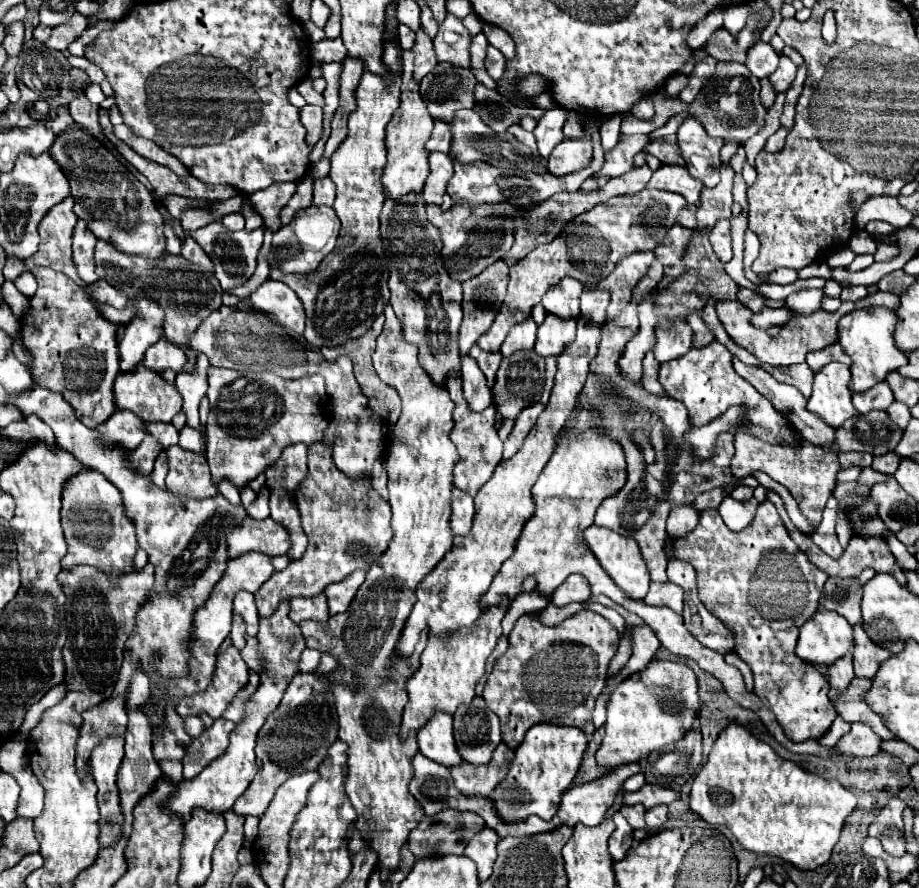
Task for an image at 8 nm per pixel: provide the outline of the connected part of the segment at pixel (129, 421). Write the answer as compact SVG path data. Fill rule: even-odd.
M118 409L104 425L98 426L98 433L106 445L116 443L132 451L142 442L148 429L146 429L146 422L133 412Z

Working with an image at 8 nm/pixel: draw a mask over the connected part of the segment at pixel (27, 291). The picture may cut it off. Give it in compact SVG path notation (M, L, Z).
M30 271L22 273L22 275L14 281L14 285L16 285L16 289L18 289L20 293L24 293L26 297L32 297L32 295L36 293L36 277L34 277Z

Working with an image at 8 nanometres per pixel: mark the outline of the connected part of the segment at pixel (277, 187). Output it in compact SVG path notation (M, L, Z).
M274 183L274 185L250 195L252 207L264 217L266 227L270 227L272 231L280 229L278 215L282 211L282 207L288 203L288 199L294 195L294 191L296 191L296 183Z

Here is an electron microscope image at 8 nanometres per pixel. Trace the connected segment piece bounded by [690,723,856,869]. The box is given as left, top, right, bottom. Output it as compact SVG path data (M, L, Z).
M730 723L718 735L708 761L694 777L690 791L690 811L698 813L704 821L728 827L744 849L780 857L800 869L816 869L830 859L830 853L840 837L840 829L854 807L856 797L838 781L826 781L816 773L804 771L796 763L778 757L768 743L738 723Z

